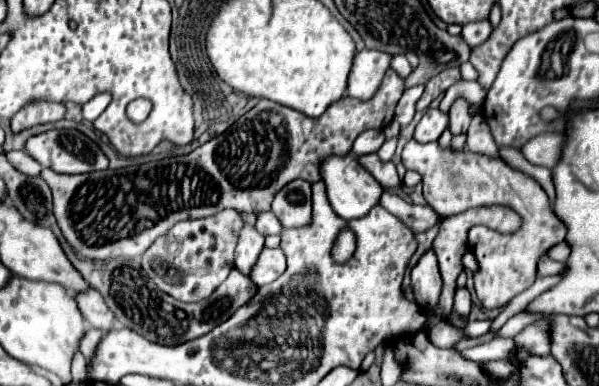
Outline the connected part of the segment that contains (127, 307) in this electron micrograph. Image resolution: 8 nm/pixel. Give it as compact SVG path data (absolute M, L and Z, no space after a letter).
M67 248L67 256L71 264L81 272L89 288L101 292L109 310L113 310L115 318L125 328L135 330L137 334L141 334L143 338L149 338L151 342L161 342L163 346L177 346L181 342L189 342L193 338L199 338L211 332L215 326L229 320L231 314L243 304L247 304L257 292L257 286L251 282L251 278L241 274L237 268L233 268L227 280L207 300L185 304L159 292L157 286L143 274L143 270L133 268L127 260L111 260L111 262L77 260L77 254L69 248Z

